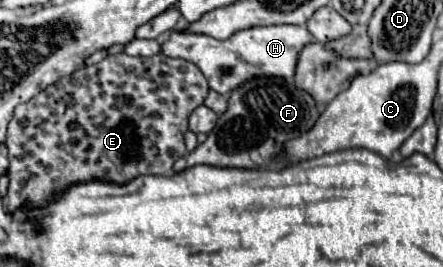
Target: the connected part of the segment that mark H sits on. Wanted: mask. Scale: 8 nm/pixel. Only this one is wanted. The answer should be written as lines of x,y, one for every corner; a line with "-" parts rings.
263,26
263,28
247,28
235,32
227,40
215,40
205,34
189,34
173,28
169,40
163,42
163,54
171,58
183,58
205,74
209,88
229,96
229,92
253,76
281,76
289,78
295,74
297,58
303,46
311,44
313,36
305,26

